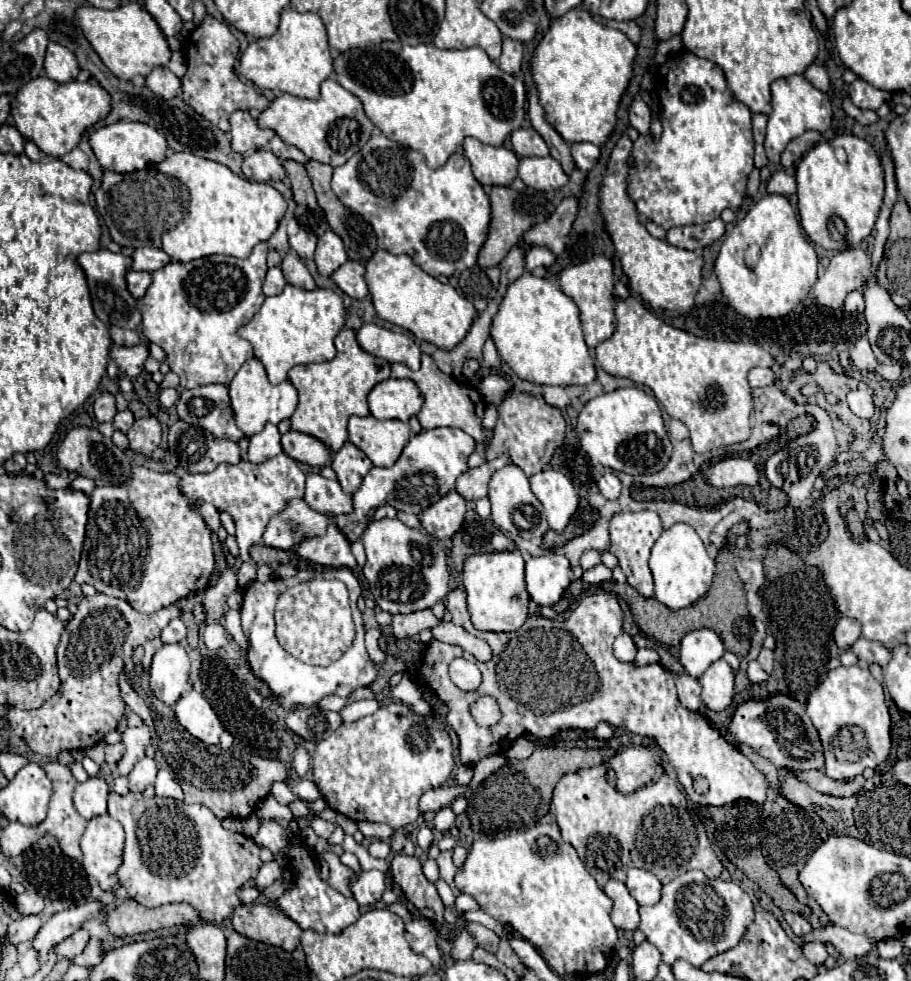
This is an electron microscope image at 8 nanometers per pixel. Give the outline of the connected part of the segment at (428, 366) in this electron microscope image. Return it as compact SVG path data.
M422 353L422 367L418 371L410 371L406 365L400 363L392 363L392 377L396 379L412 379L422 397L424 397L424 405L418 411L418 421L422 425L422 429L436 429L436 427L458 427L462 431L466 431L468 435L472 435L478 443L488 443L492 433L482 429L482 415L486 409L486 401L484 397L474 389L474 387L466 387L456 383L450 375L442 373L436 363L432 361L430 355Z

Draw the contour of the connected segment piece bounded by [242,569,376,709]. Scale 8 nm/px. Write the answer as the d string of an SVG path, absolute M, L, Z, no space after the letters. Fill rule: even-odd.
M300 569L294 577L290 579L278 579L272 577L266 583L254 581L246 593L244 593L244 601L242 601L242 611L256 611L256 619L252 619L252 627L248 633L250 639L250 653L248 653L248 663L252 667L252 671L256 671L256 675L260 675L260 679L264 679L272 691L276 691L276 695L280 695L280 705L286 709L292 709L296 705L306 705L312 707L316 705L322 697L326 695L348 695L348 691L352 691L352 687L360 687L360 683L370 685L376 679L376 665L370 661L366 647L364 647L364 625L362 625L362 615L356 609L356 599L360 597L360 583L358 579L352 575L350 569L324 569L324 571L314 571L314 569ZM314 577L324 577L324 579L338 579L348 587L350 593L350 607L352 607L352 617L356 619L356 643L350 645L350 649L334 663L330 663L328 667L312 667L302 663L300 659L292 657L276 639L274 635L274 607L276 607L276 599L282 591L286 591L288 587L300 583L300 581L308 581Z

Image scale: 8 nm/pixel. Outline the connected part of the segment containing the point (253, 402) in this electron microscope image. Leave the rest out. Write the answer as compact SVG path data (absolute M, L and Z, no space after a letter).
M250 359L240 367L232 383L228 385L228 395L230 395L230 407L234 411L234 421L238 429L248 437L260 433L264 429L264 423L278 425L282 419L290 419L298 405L298 393L294 385L290 381L284 381L280 385L268 383L266 371L258 359Z

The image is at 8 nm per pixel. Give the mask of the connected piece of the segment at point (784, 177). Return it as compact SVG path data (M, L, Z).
M776 171L770 179L768 179L768 185L766 185L768 193L778 193L778 195L792 195L796 193L796 181L792 175L788 175L786 171Z

